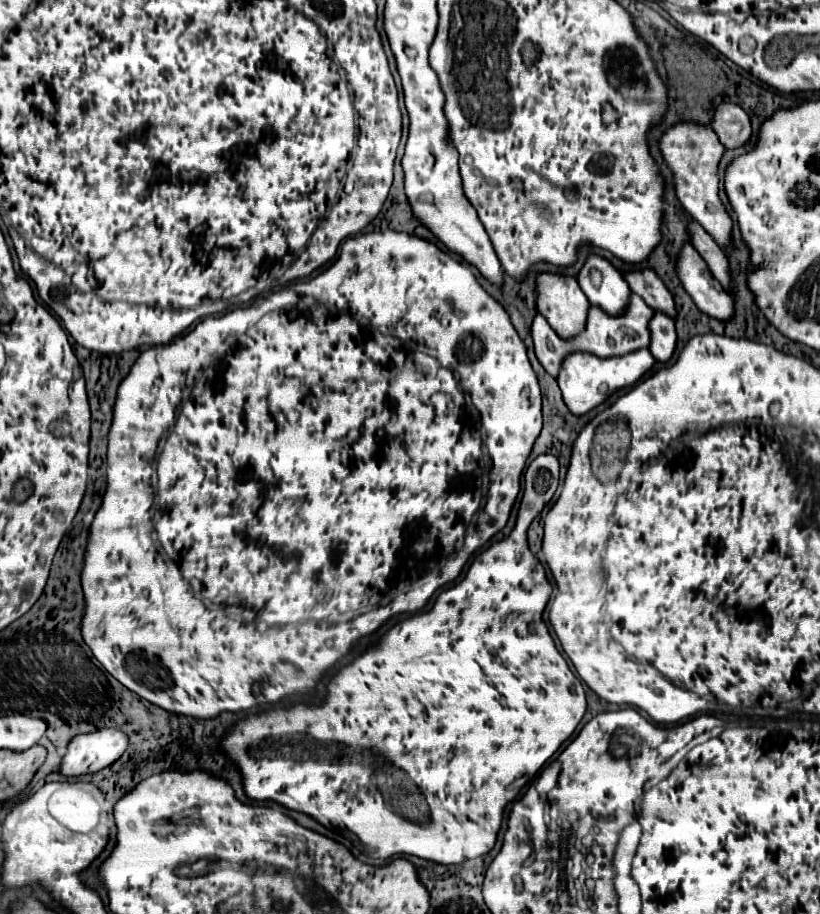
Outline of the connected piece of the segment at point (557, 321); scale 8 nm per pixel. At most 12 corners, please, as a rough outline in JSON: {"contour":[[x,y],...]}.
{"contour":[[542,273],[538,313],[562,337],[586,327],[576,279]]}

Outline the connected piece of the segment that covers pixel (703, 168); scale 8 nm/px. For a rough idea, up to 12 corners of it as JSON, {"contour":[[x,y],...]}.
{"contour":[[678,123],[660,139],[686,211],[720,247],[732,215],[718,195],[722,143]]}

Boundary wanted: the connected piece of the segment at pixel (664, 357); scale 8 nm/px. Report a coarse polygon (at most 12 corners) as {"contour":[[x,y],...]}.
{"contour":[[656,311],[650,353],[666,363],[676,349],[676,327]]}

